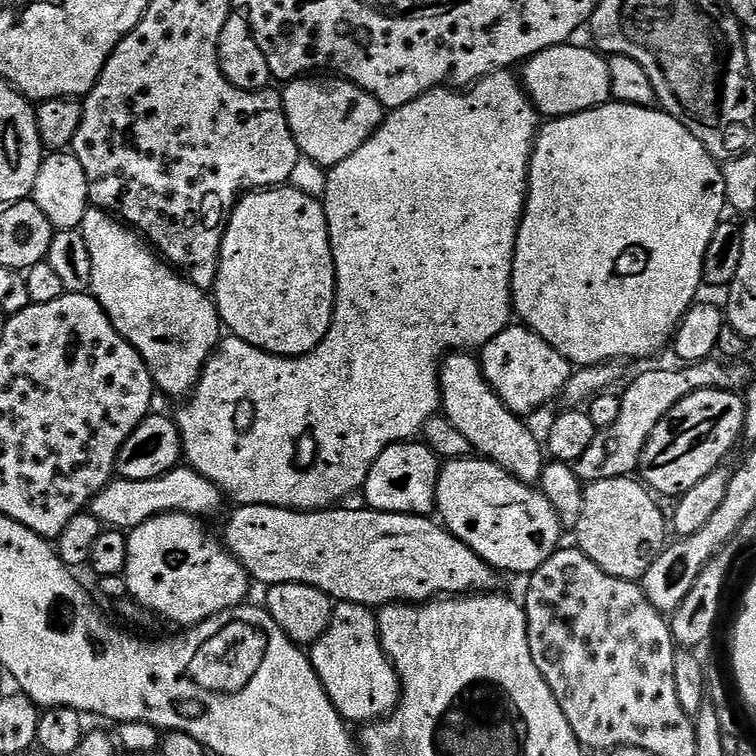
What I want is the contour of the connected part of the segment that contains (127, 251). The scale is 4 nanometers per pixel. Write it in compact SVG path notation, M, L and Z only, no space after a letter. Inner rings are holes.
M89 206L78 231L82 238L86 238L86 247L90 250L91 295L102 306L118 334L122 334L122 338L126 338L126 342L138 350L150 370L153 385L168 396L187 397L200 381L205 364L222 339L222 325L220 315L216 313L215 299L205 289L194 286L187 275L165 263L129 225L103 208Z

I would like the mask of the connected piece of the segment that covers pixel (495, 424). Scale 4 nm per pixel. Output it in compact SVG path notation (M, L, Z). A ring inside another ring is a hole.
M464 350L445 355L440 365L440 402L443 415L447 416L454 430L461 432L483 459L494 461L523 484L539 485L546 463L545 445L541 437L539 440L524 425L527 423L506 407L502 398L498 398L490 382L486 382L475 355Z

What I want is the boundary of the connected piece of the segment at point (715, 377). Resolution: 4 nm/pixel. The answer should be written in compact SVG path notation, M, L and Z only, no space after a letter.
M709 358L696 364L680 366L678 370L658 368L638 375L629 382L625 392L619 393L620 413L616 421L599 429L586 454L576 460L574 467L578 478L585 485L590 485L606 478L632 476L640 467L640 459L646 450L646 442L650 442L654 426L658 426L658 422L662 422L662 418L666 418L666 414L670 414L670 410L674 410L674 406L678 406L678 402L682 402L682 398L691 392L703 388L721 388L727 392L743 389L751 377L742 364L738 362L730 365L721 359Z

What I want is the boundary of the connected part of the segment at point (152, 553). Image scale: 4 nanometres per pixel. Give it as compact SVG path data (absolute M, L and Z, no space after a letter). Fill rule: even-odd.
M164 512L160 516L150 518L146 522L142 522L137 528L131 529L127 533L128 537L128 557L126 558L126 566L124 567L124 577L128 583L128 595L136 603L148 609L149 612L157 617L165 616L168 620L173 620L174 623L180 624L176 626L191 626L193 624L201 624L204 620L209 620L211 616L216 616L220 612L226 611L228 608L238 608L245 603L244 600L248 596L248 584L250 585L250 577L248 571L240 565L240 561L224 547L219 539L216 540L210 533L204 529L205 521L198 516L190 514L182 514L181 512Z

